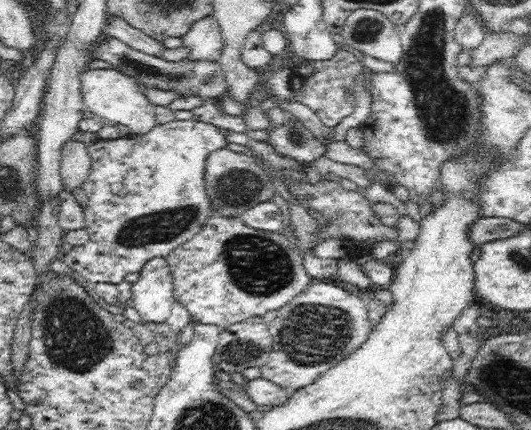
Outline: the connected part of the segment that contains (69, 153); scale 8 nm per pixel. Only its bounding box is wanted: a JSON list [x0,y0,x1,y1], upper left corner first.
[60,138,91,191]

